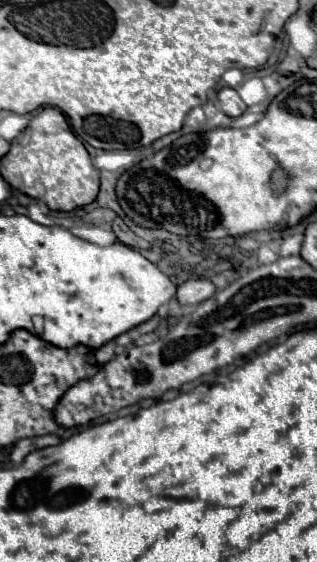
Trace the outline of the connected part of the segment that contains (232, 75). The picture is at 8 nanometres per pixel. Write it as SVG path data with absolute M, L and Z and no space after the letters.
M231 68L223 74L223 82L231 88L237 88L241 82L243 82L243 72L239 68Z

